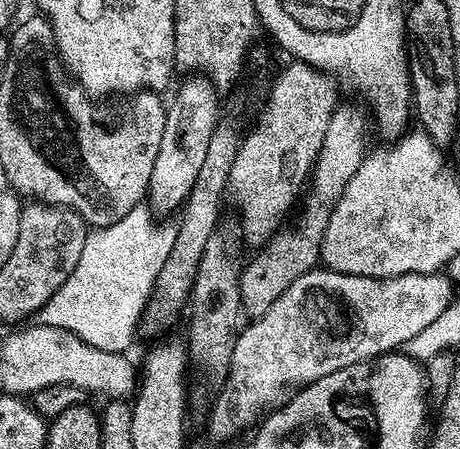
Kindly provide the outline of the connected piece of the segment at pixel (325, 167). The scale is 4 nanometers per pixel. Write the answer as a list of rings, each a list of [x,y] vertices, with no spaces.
[[[340,104],[330,116],[330,128],[326,128],[326,140],[322,140],[322,148],[312,166],[310,181],[303,195],[304,207],[300,210],[300,219],[296,226],[289,230],[281,229],[257,253],[261,254],[253,262],[251,259],[240,272],[240,305],[245,315],[252,314],[248,316],[253,319],[261,318],[270,308],[270,304],[274,304],[274,300],[278,300],[282,292],[286,292],[286,288],[290,288],[290,284],[298,280],[298,276],[317,269],[322,236],[326,232],[330,212],[334,212],[346,184],[350,184],[350,176],[358,172],[360,161],[364,159],[366,147],[369,145],[370,118],[365,111],[364,114],[356,106]]]

